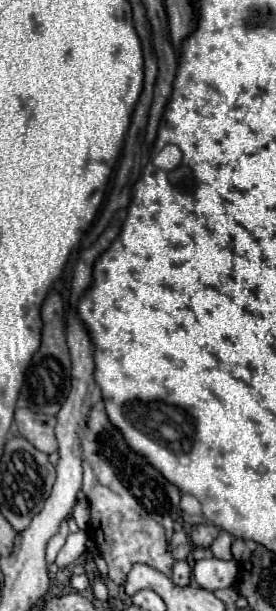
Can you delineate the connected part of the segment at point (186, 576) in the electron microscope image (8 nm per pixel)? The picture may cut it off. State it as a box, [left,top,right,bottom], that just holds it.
[171,561,191,587]

